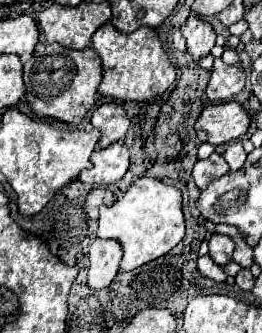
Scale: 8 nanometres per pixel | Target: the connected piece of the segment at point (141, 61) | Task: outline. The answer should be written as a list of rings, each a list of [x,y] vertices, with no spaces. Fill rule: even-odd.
[[[106,23],[92,35],[92,47],[102,59],[102,81],[98,93],[118,101],[148,101],[162,95],[176,79],[176,69],[170,63],[162,41],[152,27],[140,27],[134,33],[120,33],[114,25]]]

